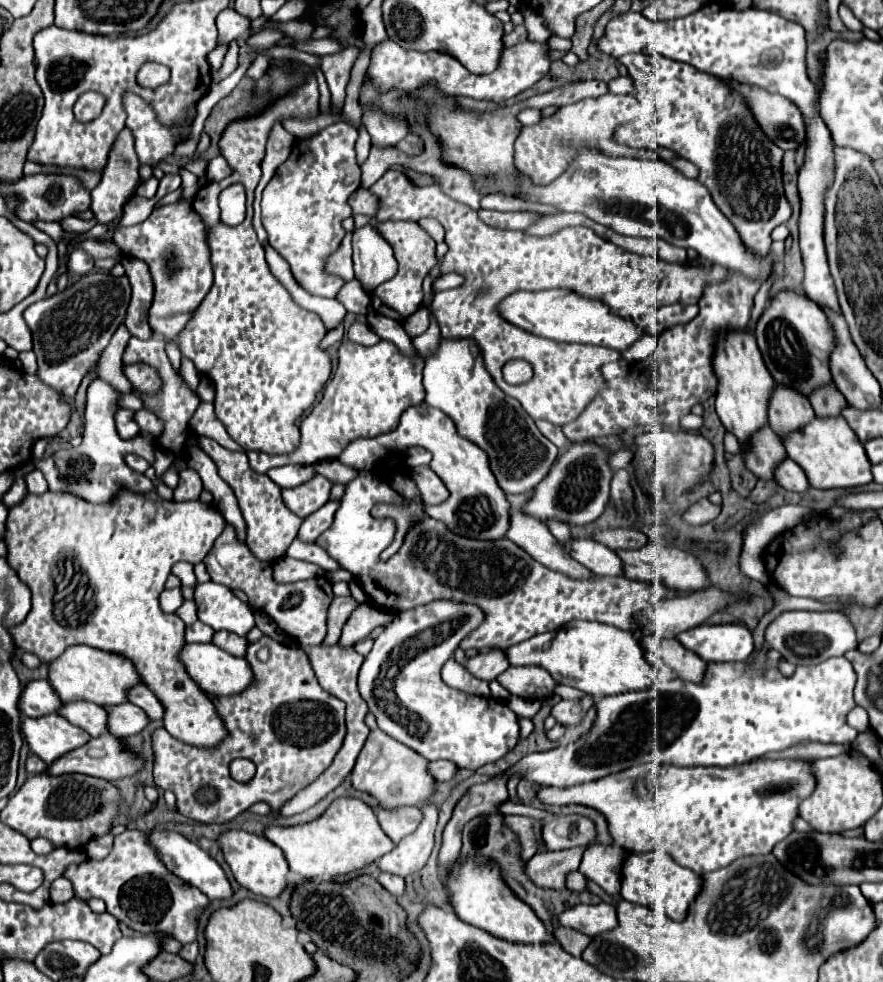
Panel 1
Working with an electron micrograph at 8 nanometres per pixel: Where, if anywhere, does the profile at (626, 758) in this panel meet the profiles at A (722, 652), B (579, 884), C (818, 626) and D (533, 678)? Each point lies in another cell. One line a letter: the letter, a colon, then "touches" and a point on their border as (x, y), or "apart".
A: touches (730, 661)
B: apart
C: touches (820, 662)
D: apart

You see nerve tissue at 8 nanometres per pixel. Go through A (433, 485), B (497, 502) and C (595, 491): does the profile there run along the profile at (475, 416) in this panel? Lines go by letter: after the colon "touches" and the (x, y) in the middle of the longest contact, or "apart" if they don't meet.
A: apart
B: touches (471, 440)
C: touches (546, 475)

